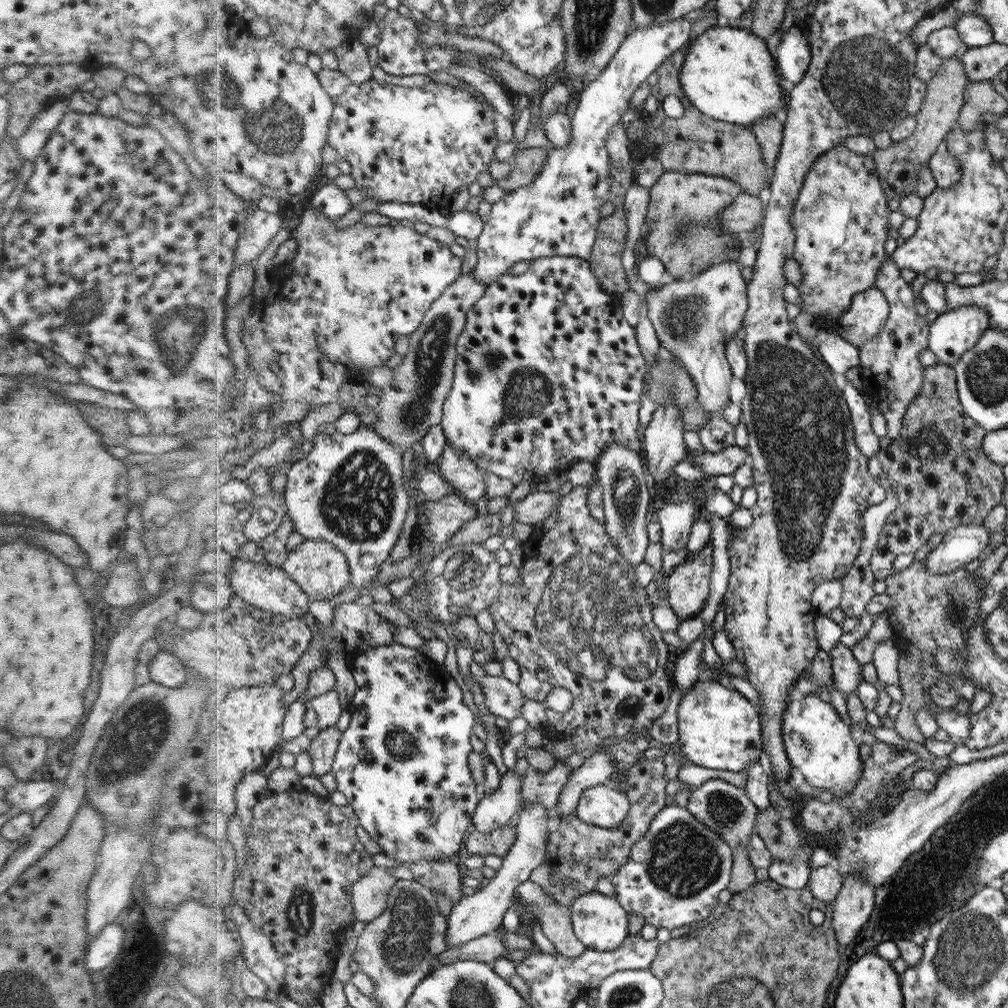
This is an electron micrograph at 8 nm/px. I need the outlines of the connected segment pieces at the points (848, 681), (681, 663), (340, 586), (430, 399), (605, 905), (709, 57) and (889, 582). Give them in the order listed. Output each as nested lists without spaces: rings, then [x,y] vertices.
[[[837,644],[830,652],[832,681],[836,691],[844,693],[848,696],[850,692],[855,692],[858,685],[862,683],[862,665],[858,659],[854,657],[850,648]]]
[[[702,636],[691,642],[686,651],[677,653],[674,659],[674,676],[676,687],[682,695],[692,689],[692,685],[699,680],[702,652]]]
[[[308,539],[289,554],[284,570],[303,586],[312,601],[332,600],[352,582],[351,562],[346,553],[328,541]]]
[[[473,272],[461,274],[460,278],[451,284],[443,296],[431,306],[423,325],[411,336],[410,349],[406,358],[400,366],[394,369],[396,385],[392,389],[382,388],[384,391],[380,396],[380,404],[376,406],[377,421],[368,428],[374,428],[380,436],[384,436],[400,451],[406,452],[408,448],[412,449],[416,442],[424,441],[434,426],[443,425],[445,405],[451,397],[452,389],[455,388],[457,361],[460,356],[458,344],[460,333],[466,324],[466,313],[477,300],[484,296],[486,287],[487,285],[482,284],[479,278],[475,278]]]
[[[598,892],[580,895],[574,900],[572,908],[572,925],[576,938],[594,951],[614,951],[618,949],[628,936],[628,914],[615,897],[604,896]]]
[[[716,25],[712,28],[708,27],[697,37],[692,37],[689,47],[684,64],[680,68],[679,81],[682,92],[690,104],[702,114],[714,120],[751,128],[760,119],[774,115],[774,112],[783,106],[778,66],[768,51],[765,39],[756,36],[747,29]]]
[[[914,561],[907,568],[894,571],[885,578],[885,593],[890,598],[887,612],[891,620],[900,623],[900,631],[896,632],[897,638],[904,638],[910,642],[913,650],[921,652],[922,669],[922,690],[925,696],[925,708],[932,714],[938,716],[944,708],[940,708],[931,700],[929,694],[930,686],[936,684],[936,680],[944,680],[957,689],[962,685],[964,679],[959,674],[944,674],[935,666],[935,654],[938,651],[957,650],[965,653],[965,642],[967,632],[972,625],[982,621],[982,614],[979,614],[979,602],[981,599],[982,585],[986,578],[979,574],[966,571],[964,567],[956,569],[948,574],[932,574],[925,567],[923,561]]]

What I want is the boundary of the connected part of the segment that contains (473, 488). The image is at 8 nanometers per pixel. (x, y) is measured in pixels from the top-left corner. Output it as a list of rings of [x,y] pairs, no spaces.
[[[448,442],[446,453],[435,467],[450,483],[456,492],[468,502],[482,502],[485,500],[486,487],[483,471],[472,463],[470,457]]]

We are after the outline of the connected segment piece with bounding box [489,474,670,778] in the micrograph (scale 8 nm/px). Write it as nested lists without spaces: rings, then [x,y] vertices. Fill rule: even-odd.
[[[594,474],[588,486],[573,488],[568,494],[562,495],[551,516],[534,526],[528,542],[532,548],[518,568],[521,582],[515,585],[504,583],[499,598],[493,602],[489,612],[496,630],[508,644],[512,660],[520,668],[518,686],[529,702],[544,702],[555,688],[564,688],[573,696],[572,706],[567,712],[545,710],[549,727],[543,729],[544,735],[572,740],[576,753],[585,752],[586,758],[596,753],[608,753],[615,760],[617,768],[611,778],[616,778],[649,748],[650,738],[644,734],[662,716],[670,702],[670,680],[664,674],[670,650],[662,642],[660,629],[653,623],[652,606],[646,589],[636,579],[635,567],[612,544],[606,527],[590,513],[587,494],[589,488],[598,483],[598,477]],[[539,667],[549,674],[548,682],[537,677]],[[638,731],[642,735],[638,735],[633,742],[628,741],[628,733]],[[609,736],[616,736],[618,741],[606,747],[602,742]]]

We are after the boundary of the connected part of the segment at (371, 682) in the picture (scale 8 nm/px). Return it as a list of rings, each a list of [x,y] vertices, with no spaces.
[[[398,642],[369,648],[367,652],[363,652],[356,658],[356,661],[351,664],[351,669],[357,680],[357,692],[349,708],[352,719],[343,734],[341,747],[333,768],[338,782],[337,790],[345,794],[349,804],[352,804],[357,810],[362,826],[381,846],[382,852],[388,856],[409,866],[424,860],[444,861],[450,858],[455,860],[454,856],[460,852],[464,834],[466,834],[466,830],[470,826],[470,816],[466,816],[466,814],[472,814],[474,808],[479,806],[476,792],[474,792],[474,780],[472,780],[472,774],[470,774],[470,768],[468,768],[468,754],[472,752],[470,732],[472,732],[472,728],[476,724],[476,716],[464,704],[464,695],[463,690],[460,689],[460,682],[452,676],[452,692],[450,692],[450,688],[448,688],[450,686],[450,676],[448,676],[446,668],[442,668],[442,665],[430,661],[419,649]]]

